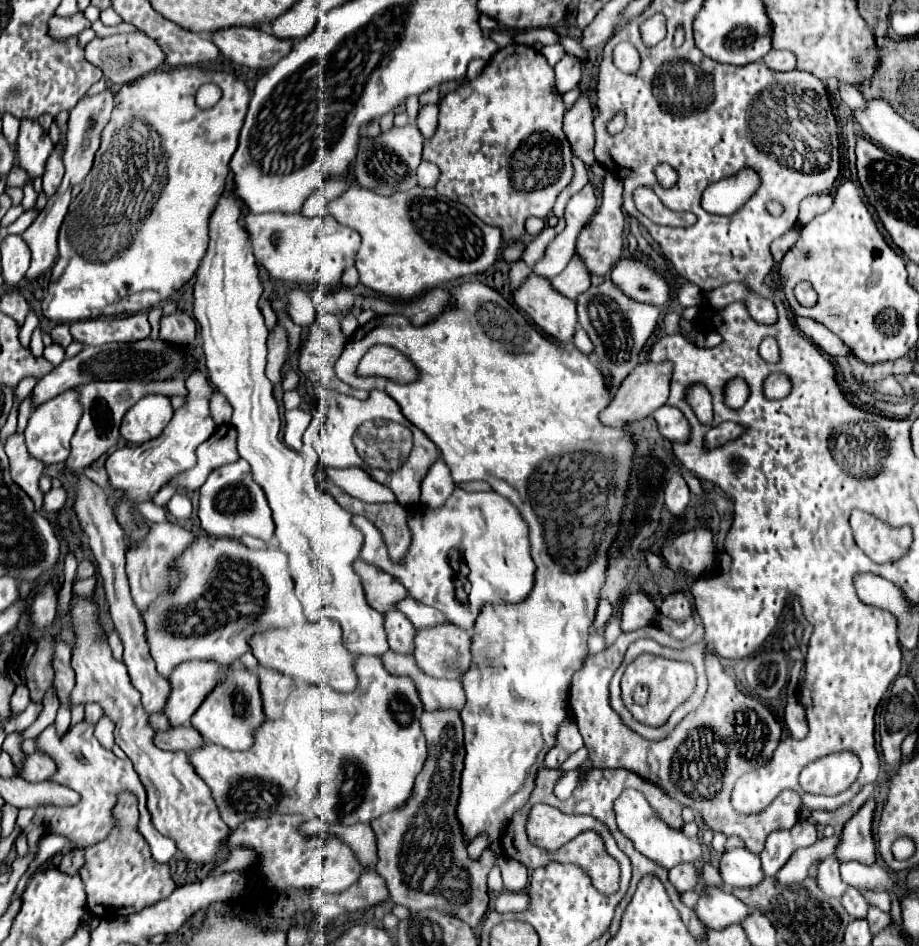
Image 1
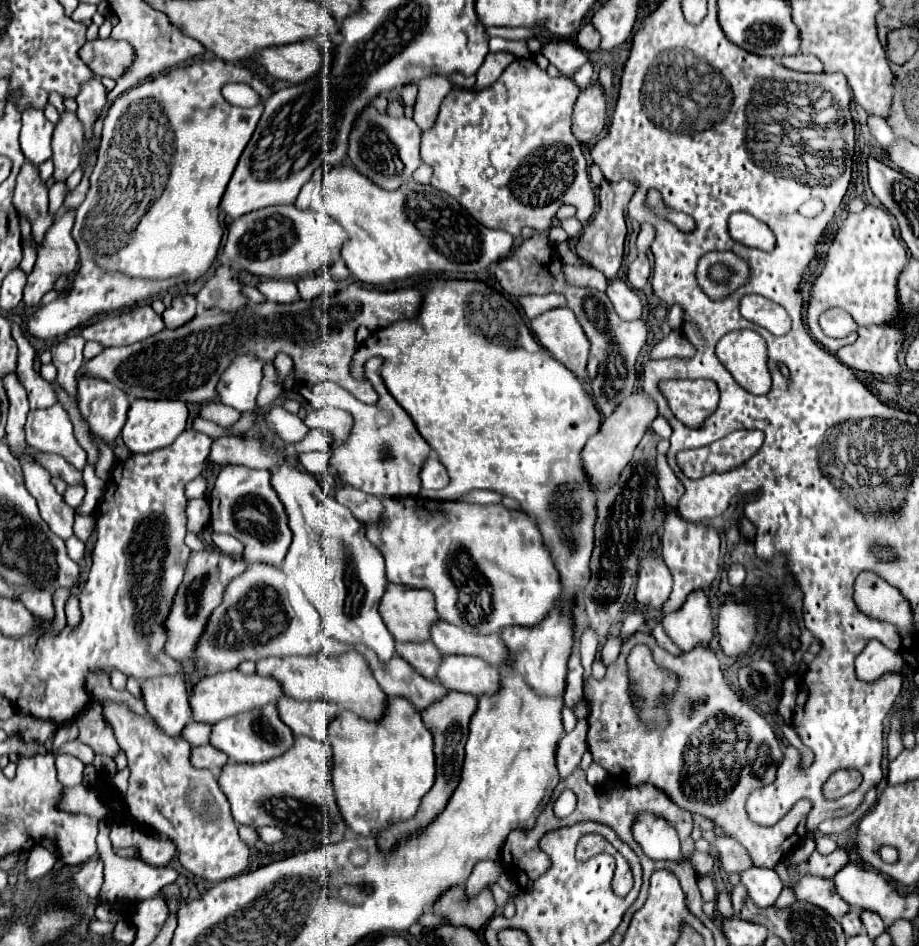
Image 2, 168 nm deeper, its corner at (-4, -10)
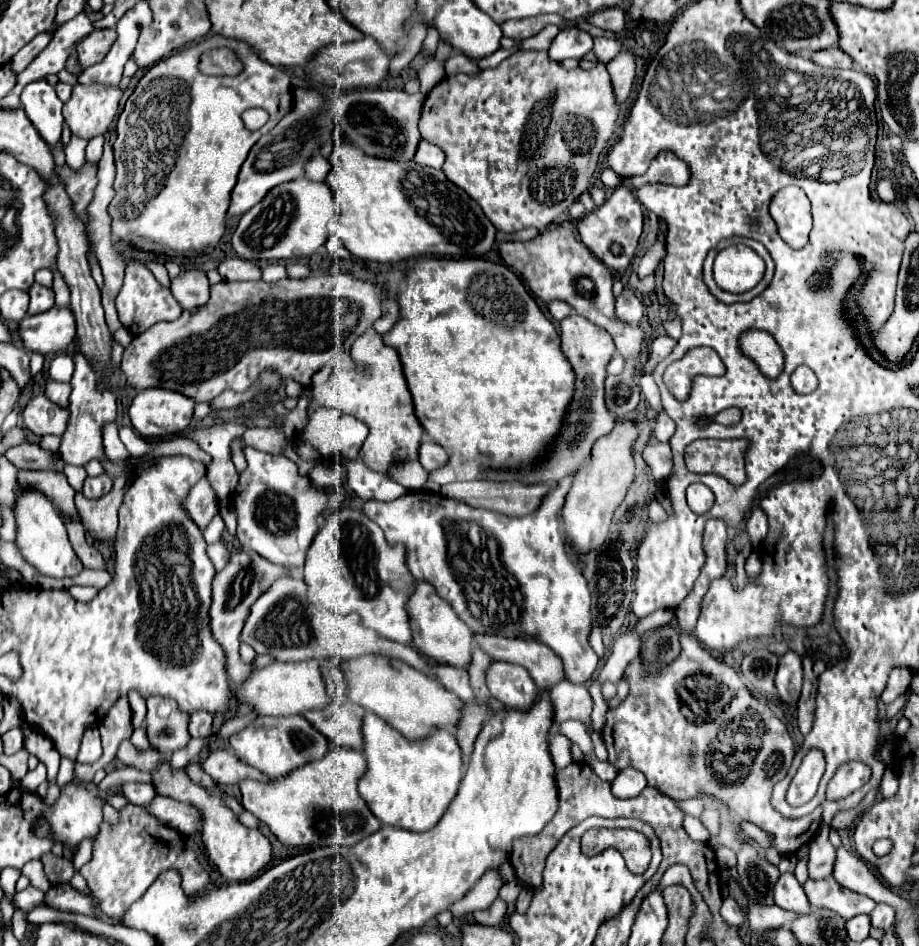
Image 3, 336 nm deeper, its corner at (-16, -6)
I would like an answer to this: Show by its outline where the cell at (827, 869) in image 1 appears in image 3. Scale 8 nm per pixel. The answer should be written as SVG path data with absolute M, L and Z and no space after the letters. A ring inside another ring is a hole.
M834 876L824 878L824 880L808 878L804 882L804 892L812 908L828 908L840 914L844 920L850 920L858 914L870 914L872 908L876 906L876 902L870 900L868 896L842 888L834 880Z

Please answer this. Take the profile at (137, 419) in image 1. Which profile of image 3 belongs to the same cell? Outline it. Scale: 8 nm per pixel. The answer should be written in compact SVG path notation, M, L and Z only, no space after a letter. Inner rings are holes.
M164 388L138 392L128 410L132 428L144 438L166 438L184 434L192 422L196 402Z

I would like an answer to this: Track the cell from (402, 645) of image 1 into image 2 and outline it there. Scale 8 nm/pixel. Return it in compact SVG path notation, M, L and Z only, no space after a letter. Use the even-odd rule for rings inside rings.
M396 642L396 652L408 664L412 664L424 678L430 680L436 678L436 668L440 666L440 650L432 642L424 642L424 644Z

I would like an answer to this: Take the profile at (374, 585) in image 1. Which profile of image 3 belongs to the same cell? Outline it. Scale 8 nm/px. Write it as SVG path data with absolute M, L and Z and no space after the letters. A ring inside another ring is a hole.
M428 582L416 584L416 590L406 604L406 612L412 628L412 646L420 654L424 654L432 662L468 668L470 652L472 652L472 630L456 616L452 606L436 594L432 584Z

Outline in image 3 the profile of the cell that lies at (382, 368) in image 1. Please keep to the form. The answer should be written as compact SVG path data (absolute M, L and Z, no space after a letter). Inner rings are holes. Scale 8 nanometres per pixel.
M370 328L364 338L356 340L352 346L352 358L362 362L366 370L362 372L346 372L336 370L328 380L324 390L316 390L312 398L320 406L334 406L342 412L348 412L360 420L364 420L370 428L366 442L362 444L358 458L366 468L388 474L392 466L404 464L408 460L418 460L418 448L424 438L424 428L418 424L414 414L414 404L410 400L410 392L400 368L398 352L382 344L382 336Z

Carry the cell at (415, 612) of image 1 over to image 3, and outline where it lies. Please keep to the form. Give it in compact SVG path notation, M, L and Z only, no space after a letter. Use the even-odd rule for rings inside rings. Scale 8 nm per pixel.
M474 634L472 642L494 660L504 660L504 662L524 666L538 688L552 688L564 676L562 660L556 658L556 654L548 646L536 640L504 638L494 634Z

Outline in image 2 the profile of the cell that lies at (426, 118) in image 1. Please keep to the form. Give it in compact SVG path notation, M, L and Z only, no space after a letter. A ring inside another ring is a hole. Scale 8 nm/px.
M428 76L418 84L418 98L414 102L414 122L422 132L432 128L440 102L452 90L448 76Z

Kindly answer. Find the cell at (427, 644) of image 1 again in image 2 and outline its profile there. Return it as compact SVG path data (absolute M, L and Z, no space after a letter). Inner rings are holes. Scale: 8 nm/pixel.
M442 656L438 680L472 696L492 696L500 690L500 672L478 656Z

